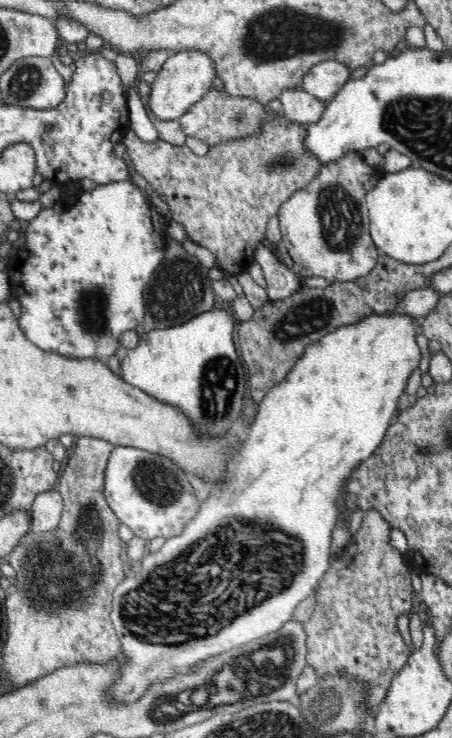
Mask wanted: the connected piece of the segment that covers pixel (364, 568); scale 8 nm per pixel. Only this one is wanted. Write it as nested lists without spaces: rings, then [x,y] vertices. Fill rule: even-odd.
[[[366,510],[360,530],[350,546],[336,554],[332,566],[322,578],[310,622],[304,626],[308,636],[308,666],[320,680],[344,680],[364,690],[364,710],[376,718],[392,680],[404,670],[410,650],[400,634],[400,618],[412,618],[416,612],[416,590],[410,580],[410,558],[390,542],[392,526],[378,510]]]

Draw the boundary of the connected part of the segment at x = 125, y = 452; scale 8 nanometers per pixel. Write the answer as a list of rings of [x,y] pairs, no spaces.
[[[114,446],[106,466],[106,500],[118,520],[134,530],[136,536],[152,542],[154,538],[174,538],[198,514],[200,502],[192,484],[174,460],[138,448]]]

